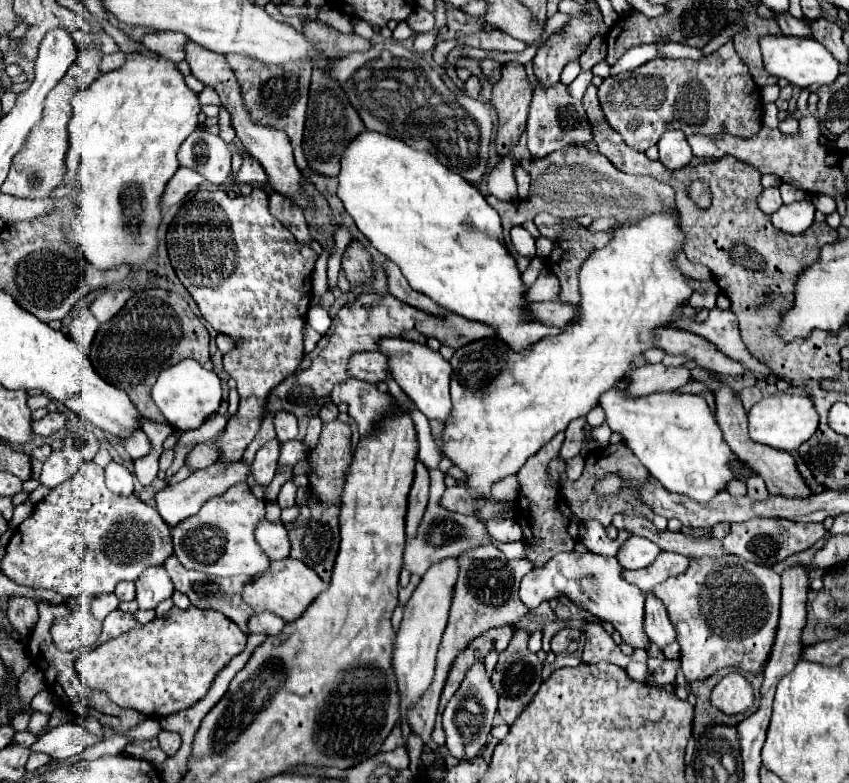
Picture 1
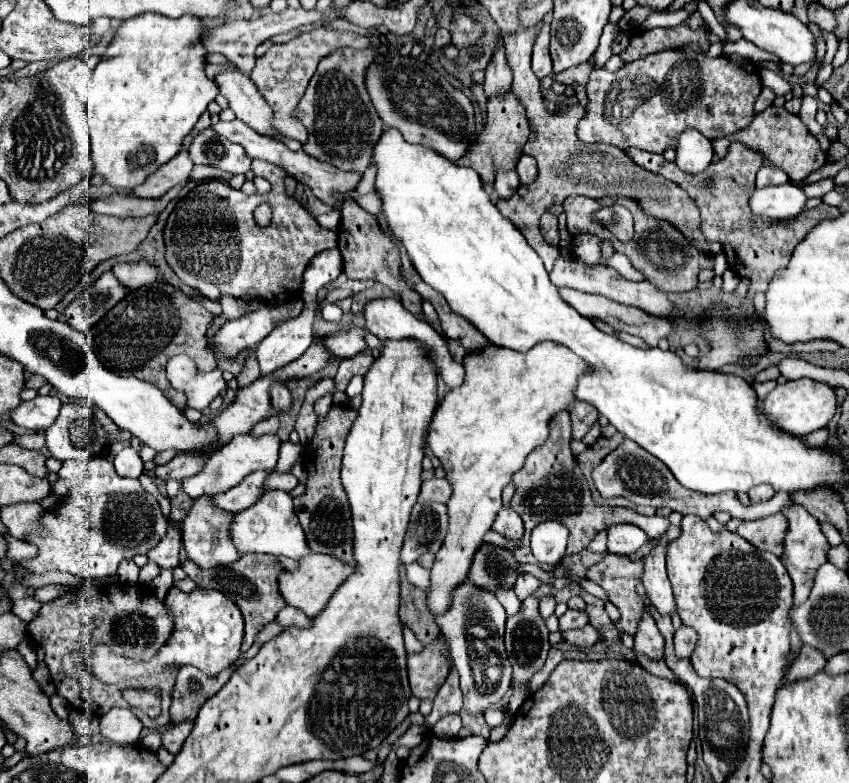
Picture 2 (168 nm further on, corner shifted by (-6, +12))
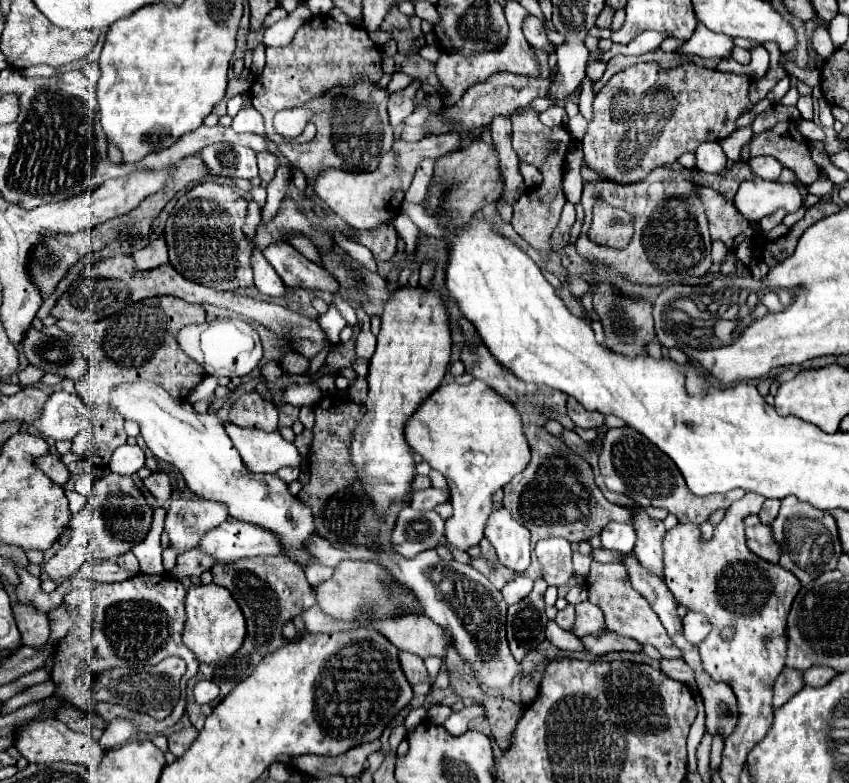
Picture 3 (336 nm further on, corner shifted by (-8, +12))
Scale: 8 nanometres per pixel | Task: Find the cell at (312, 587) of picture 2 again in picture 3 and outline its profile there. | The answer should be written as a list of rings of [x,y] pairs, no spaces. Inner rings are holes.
[[[344,560],[334,568],[334,574],[330,580],[320,582],[314,590],[316,596],[316,604],[322,608],[324,614],[336,618],[336,620],[354,620],[364,608],[372,608],[372,612],[376,614],[376,618],[382,616],[398,616],[398,614],[408,614],[408,612],[422,612],[420,604],[414,600],[412,592],[408,592],[408,588],[404,588],[402,584],[390,586],[390,590],[394,592],[392,598],[388,598],[388,584],[390,578],[386,576],[386,572],[374,564],[374,562],[364,562],[364,560]]]

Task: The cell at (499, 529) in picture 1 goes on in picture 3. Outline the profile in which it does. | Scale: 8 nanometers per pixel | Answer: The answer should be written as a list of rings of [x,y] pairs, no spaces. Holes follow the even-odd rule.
[[[506,508],[492,512],[484,536],[496,548],[500,564],[520,572],[530,566],[530,532]]]

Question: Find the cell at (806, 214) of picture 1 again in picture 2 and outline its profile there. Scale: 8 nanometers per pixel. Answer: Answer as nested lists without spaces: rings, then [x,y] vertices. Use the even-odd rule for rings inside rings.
[[[792,182],[770,188],[756,188],[748,200],[750,210],[756,216],[766,216],[772,220],[786,220],[798,216],[804,208],[804,202],[804,192]]]

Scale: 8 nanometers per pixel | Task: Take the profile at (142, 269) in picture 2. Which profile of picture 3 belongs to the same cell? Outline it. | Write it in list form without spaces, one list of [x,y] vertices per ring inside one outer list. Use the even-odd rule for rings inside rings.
[[[164,238],[150,242],[146,248],[134,252],[132,258],[136,262],[136,270],[142,270],[142,272],[148,272],[148,270],[154,270],[162,264],[168,264],[168,250],[164,244]]]

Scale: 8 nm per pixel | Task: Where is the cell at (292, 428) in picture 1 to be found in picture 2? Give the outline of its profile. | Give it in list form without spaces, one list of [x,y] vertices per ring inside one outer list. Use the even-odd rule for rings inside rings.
[[[274,384],[274,388],[270,388],[270,404],[276,412],[288,412],[292,406],[290,400],[290,392],[284,384]]]

